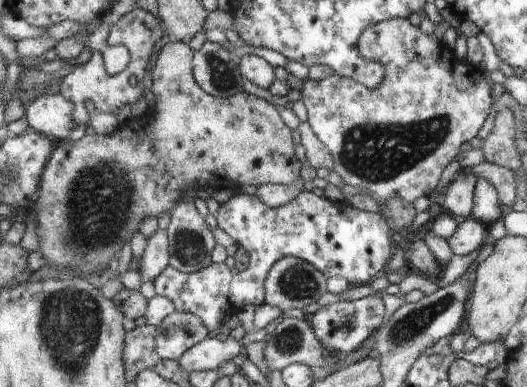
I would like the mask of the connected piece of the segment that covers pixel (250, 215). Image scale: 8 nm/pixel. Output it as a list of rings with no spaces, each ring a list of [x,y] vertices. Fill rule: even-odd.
[[[303,191],[293,201],[278,208],[267,207],[256,195],[235,193],[226,203],[220,204],[215,217],[218,227],[227,235],[231,235],[238,245],[247,251],[249,267],[243,272],[233,273],[224,263],[211,263],[195,273],[185,273],[169,265],[165,268],[165,273],[155,280],[158,294],[170,299],[176,311],[199,316],[208,331],[221,330],[225,322],[232,315],[237,315],[245,305],[264,303],[264,282],[269,270],[285,256],[293,256],[310,263],[326,278],[341,277],[350,284],[350,287],[367,285],[375,275],[383,274],[381,269],[391,257],[389,227],[381,214],[361,211],[349,205],[347,201],[331,201],[313,192]]]

